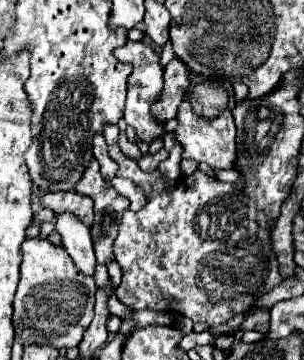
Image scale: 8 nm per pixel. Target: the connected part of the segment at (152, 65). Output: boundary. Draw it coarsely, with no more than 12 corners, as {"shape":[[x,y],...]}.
{"shape":[[131,42],[113,54],[129,62],[123,118],[141,142],[163,136],[151,106],[163,92],[159,54]]}

